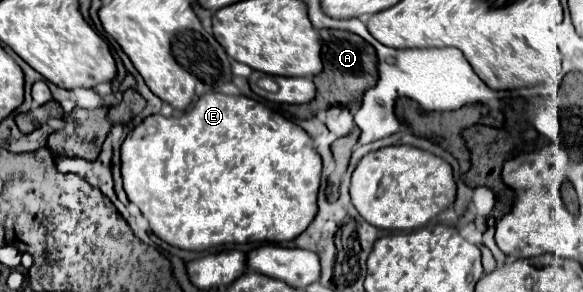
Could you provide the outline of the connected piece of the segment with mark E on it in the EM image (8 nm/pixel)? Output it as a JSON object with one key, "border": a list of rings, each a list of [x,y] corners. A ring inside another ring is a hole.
{"border":[[[208,92],[208,94],[200,96],[198,102],[188,112],[174,114],[170,118],[164,118],[160,114],[152,114],[148,118],[144,118],[144,122],[140,122],[134,130],[128,132],[128,136],[120,148],[120,176],[122,176],[122,184],[124,184],[124,192],[126,192],[128,200],[140,208],[142,216],[150,222],[152,232],[160,240],[164,240],[170,246],[176,246],[182,250],[194,250],[194,252],[202,252],[210,246],[228,243],[276,242],[278,244],[278,242],[294,240],[298,234],[302,234],[308,228],[308,224],[316,216],[316,194],[318,194],[318,186],[320,186],[320,170],[322,170],[322,162],[314,150],[312,138],[300,126],[296,126],[294,122],[268,110],[264,104],[260,104],[252,98],[226,96],[220,92]]]}

